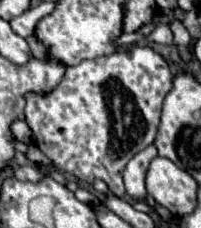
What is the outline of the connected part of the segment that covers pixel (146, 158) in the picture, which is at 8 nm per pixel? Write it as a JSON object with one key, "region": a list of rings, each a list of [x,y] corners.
{"region":[[[150,145],[144,151],[140,151],[138,155],[134,155],[124,169],[124,187],[126,187],[128,197],[132,197],[134,201],[142,201],[148,195],[146,185],[144,185],[144,177],[146,177],[146,169],[148,169],[150,161],[156,155],[158,155],[156,147]]]}

